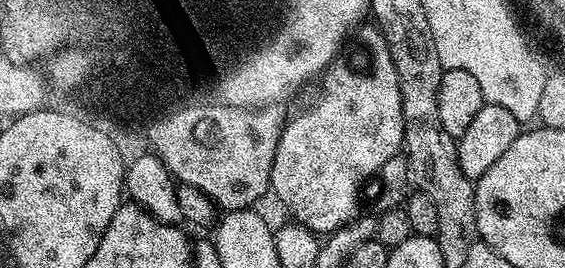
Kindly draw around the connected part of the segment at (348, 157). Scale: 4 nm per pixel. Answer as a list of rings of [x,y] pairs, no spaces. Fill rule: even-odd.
[[[310,109],[305,110],[302,116],[294,115],[286,123],[277,143],[269,182],[288,215],[302,228],[308,228],[314,234],[332,234],[358,219],[361,187],[365,180],[372,176],[374,179],[380,173],[387,158],[402,151],[405,136],[399,136],[399,122],[349,122],[347,118],[333,114],[323,114],[323,120],[319,118],[321,114],[315,114]]]

